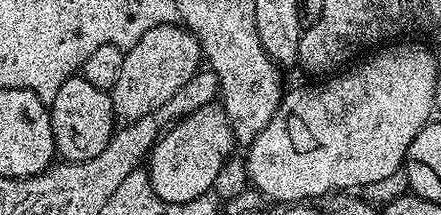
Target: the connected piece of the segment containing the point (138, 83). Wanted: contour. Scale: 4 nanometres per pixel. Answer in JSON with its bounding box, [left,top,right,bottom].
[111,23,201,122]

